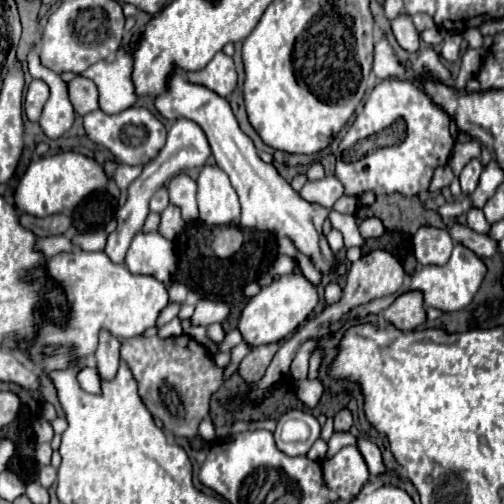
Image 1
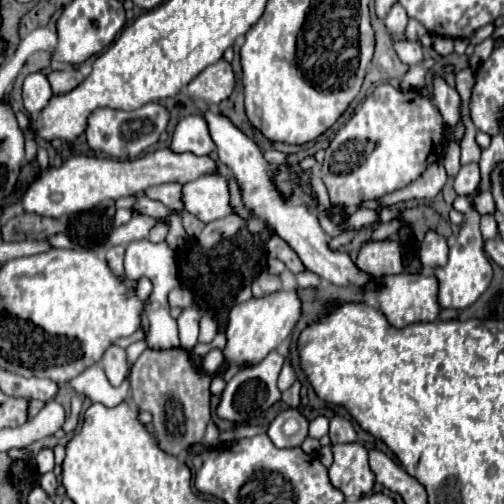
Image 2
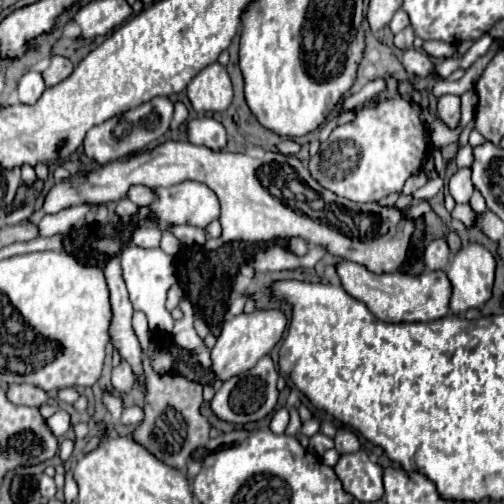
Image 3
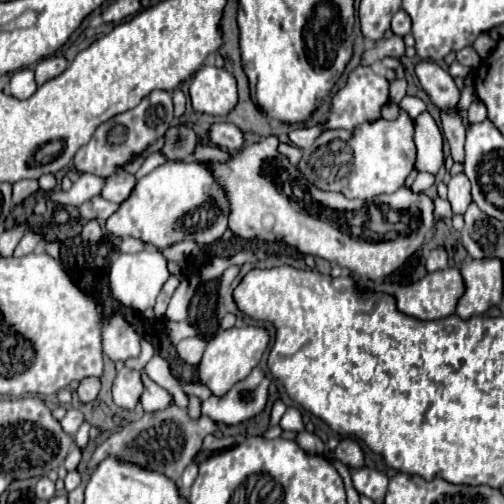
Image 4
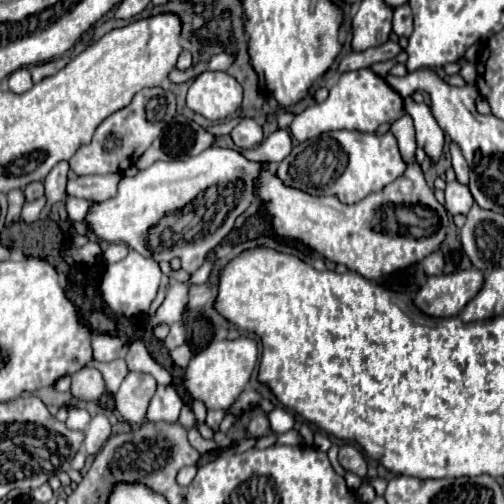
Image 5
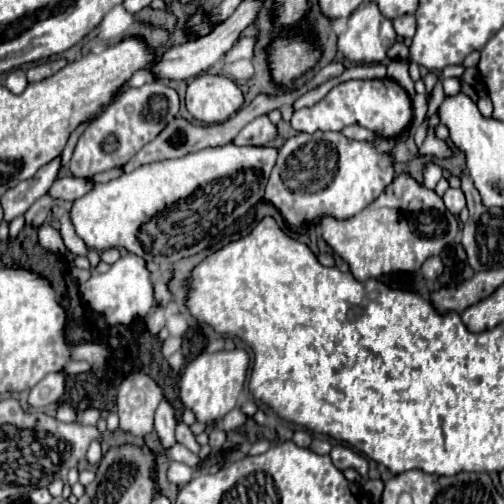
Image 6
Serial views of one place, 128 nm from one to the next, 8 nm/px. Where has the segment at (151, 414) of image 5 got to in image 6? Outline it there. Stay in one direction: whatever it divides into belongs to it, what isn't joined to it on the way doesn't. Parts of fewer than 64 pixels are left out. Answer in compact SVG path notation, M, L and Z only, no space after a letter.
M162 398L162 402L156 408L156 414L154 414L154 430L156 430L158 438L162 440L164 448L170 448L176 442L176 438L174 438L176 422L178 420L176 420L174 406L170 404L170 400Z

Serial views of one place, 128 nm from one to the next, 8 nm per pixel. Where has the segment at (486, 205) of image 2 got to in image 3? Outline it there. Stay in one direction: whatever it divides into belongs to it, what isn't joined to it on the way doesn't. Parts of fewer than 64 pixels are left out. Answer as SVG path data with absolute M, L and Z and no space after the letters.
M456 204L456 208L452 210L452 218L458 218L460 222L464 222L470 228L476 220L476 212L472 212L470 204Z

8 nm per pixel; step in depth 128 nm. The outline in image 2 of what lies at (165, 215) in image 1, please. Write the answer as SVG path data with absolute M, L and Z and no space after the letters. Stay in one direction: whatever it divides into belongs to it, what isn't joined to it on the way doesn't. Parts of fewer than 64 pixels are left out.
M160 220L160 222L150 230L148 240L152 240L152 242L162 242L162 240L166 240L168 230L170 230L170 224L168 224L168 222L164 222L164 220Z

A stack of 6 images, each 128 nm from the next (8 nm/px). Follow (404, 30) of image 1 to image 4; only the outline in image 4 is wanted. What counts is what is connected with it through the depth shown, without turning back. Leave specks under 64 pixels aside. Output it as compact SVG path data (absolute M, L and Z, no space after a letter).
M420 60L414 66L414 72L416 72L422 88L428 92L430 100L440 110L456 110L460 90L454 84L454 78L444 68L440 68L434 60Z

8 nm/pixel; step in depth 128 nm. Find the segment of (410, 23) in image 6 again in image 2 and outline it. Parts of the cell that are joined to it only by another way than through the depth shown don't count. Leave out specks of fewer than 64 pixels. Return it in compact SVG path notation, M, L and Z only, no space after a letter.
M396 2L392 8L390 8L390 12L388 12L388 16L384 18L384 24L386 24L386 28L390 30L390 32L394 32L394 34L404 34L404 28L406 28L406 24L408 24L408 14L404 12L404 8Z

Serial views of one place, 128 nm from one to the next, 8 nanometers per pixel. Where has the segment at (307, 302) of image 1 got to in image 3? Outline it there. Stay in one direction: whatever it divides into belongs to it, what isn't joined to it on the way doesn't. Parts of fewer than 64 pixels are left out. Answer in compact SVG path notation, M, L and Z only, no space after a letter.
M280 308L254 310L250 314L242 312L238 316L226 320L222 326L222 332L218 336L218 342L212 348L212 370L214 370L214 374L222 380L228 380L236 374L242 374L242 372L254 368L256 362L280 342L286 326L288 326L286 314Z

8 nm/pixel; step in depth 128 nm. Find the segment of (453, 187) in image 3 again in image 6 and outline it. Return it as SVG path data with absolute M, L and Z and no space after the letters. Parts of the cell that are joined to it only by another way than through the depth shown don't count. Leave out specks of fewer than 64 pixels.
M448 188L446 194L444 194L444 204L446 208L458 216L462 208L466 208L466 198L464 198L464 192L460 188Z

